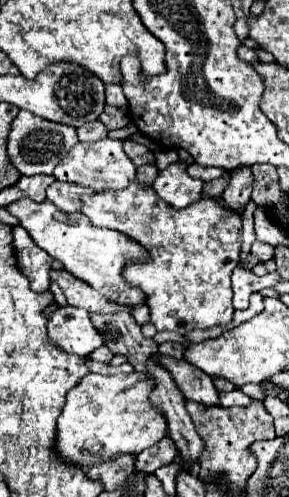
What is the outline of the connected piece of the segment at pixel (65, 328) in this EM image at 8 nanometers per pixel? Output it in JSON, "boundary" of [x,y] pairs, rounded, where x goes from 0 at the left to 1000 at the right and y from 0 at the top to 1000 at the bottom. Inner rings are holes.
{"boundary":[[[256,616],[201,620],[180,632],[166,644],[166,684],[187,696],[270,716],[304,716],[360,692],[353,676],[318,656],[304,628]]]}

